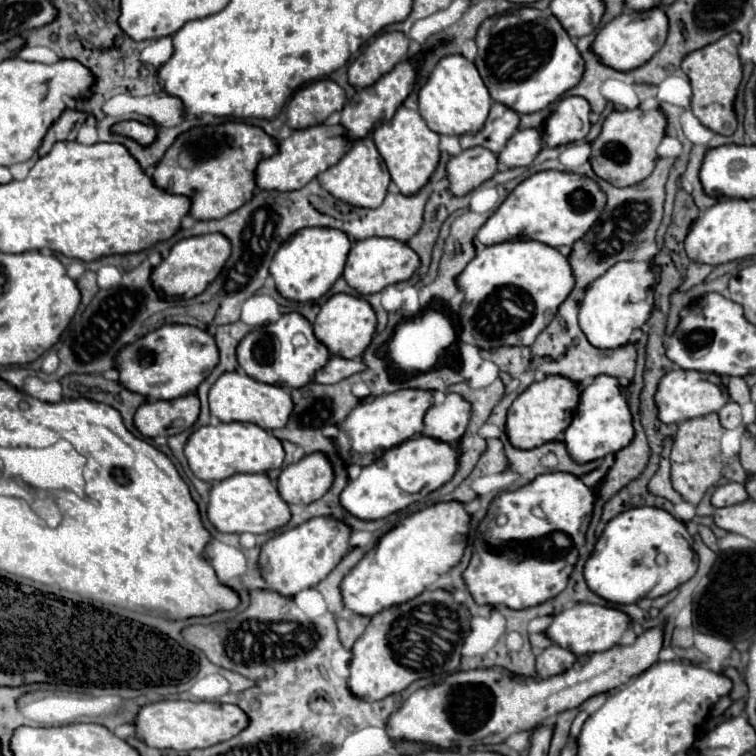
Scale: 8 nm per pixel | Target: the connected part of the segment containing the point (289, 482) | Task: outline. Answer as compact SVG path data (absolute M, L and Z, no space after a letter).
M307 454L299 462L283 468L277 488L289 504L311 504L319 500L333 484L335 472L323 454Z

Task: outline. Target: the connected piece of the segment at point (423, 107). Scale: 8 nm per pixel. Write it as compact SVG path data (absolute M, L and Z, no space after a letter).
M445 56L431 72L427 84L419 90L419 112L427 126L441 136L461 138L463 134L477 134L487 120L493 98L483 84L477 68L463 56Z

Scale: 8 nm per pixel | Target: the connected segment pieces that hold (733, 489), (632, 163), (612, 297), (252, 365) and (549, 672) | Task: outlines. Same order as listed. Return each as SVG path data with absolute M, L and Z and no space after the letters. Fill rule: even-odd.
M727 482L727 484L721 484L715 488L715 492L711 496L711 504L713 504L713 508L723 508L723 506L739 504L745 498L747 498L747 492L745 492L743 484Z
M661 108L653 110L615 110L603 122L603 130L595 142L591 142L591 166L595 174L613 186L631 186L641 182L655 170L659 160L657 146L667 132L667 114Z
M643 260L643 262L617 262L615 266L611 266L603 276L599 276L589 288L585 298L579 304L579 326L585 332L587 340L597 346L597 348L617 348L629 342L631 334L635 330L639 330L649 316L653 314L655 308L655 298L651 296L651 290L657 282L657 274L655 274L655 266L651 266L653 260Z
M299 312L283 314L277 322L267 324L263 328L255 328L237 346L239 368L247 376L251 376L251 378L255 378L259 382L273 384L273 386L283 386L283 388L307 386L307 382L311 382L315 378L315 370L321 370L329 362L329 358L331 358L331 352L327 350L327 346L323 346L315 338L309 320L303 318ZM297 334L305 336L303 346L293 344L293 338Z
M549 646L537 656L537 672L539 678L549 678L555 674L561 674L569 670L575 664L575 654L571 650L565 650L561 646Z

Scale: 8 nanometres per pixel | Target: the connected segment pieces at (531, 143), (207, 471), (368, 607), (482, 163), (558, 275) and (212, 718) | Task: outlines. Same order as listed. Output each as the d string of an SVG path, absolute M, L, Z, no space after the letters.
M523 128L517 130L505 148L499 152L499 162L515 168L515 166L529 166L543 148L543 132L537 128Z
M229 422L229 424L209 424L195 430L185 446L185 456L189 460L189 468L193 474L207 482L219 482L223 478L229 478L231 474L259 474L267 470L281 468L285 450L281 446L281 440L275 438L271 432L259 428L257 424L245 424L245 422Z
M439 502L433 504L421 512L415 512L411 516L407 516L405 520L401 520L399 526L395 526L393 530L389 530L375 546L375 554L373 550L369 550L365 554L365 558L343 578L341 582L341 592L343 592L343 602L349 610L353 610L355 614L363 614L363 616L375 616L379 610L389 608L389 606L397 606L403 602L409 602L411 598L419 596L423 590L427 590L443 572L451 570L453 566L457 566L461 562L461 556L467 548L467 534L469 534L469 522L471 516L465 510L465 504L461 502Z
M483 146L467 148L449 160L447 172L447 178L451 180L449 190L455 196L465 196L495 176L497 154L491 154L491 150Z
M473 240L476 256L467 264L467 268L457 278L465 292L463 310L459 310L459 340L475 344L483 350L493 346L529 346L533 340L551 324L559 306L567 300L575 286L575 276L569 260L553 246L535 240L509 240L493 246L485 246Z
M163 700L147 704L141 708L135 728L137 736L153 748L173 748L173 750L195 750L215 746L219 742L231 740L249 726L247 714L237 704L219 702L189 702L189 700Z

